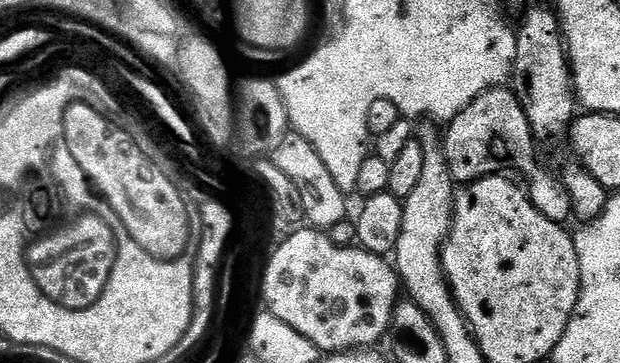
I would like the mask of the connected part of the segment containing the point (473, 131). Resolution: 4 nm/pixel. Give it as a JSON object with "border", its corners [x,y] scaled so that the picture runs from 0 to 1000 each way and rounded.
{"border":[[[806,237],[771,262],[768,278],[761,278],[744,306],[718,361],[711,386],[713,419],[719,424],[719,452],[734,507],[750,510],[768,493],[782,493],[787,482],[837,471],[868,501],[874,526],[856,523],[853,543],[858,565],[865,565],[865,576],[877,587],[877,598],[905,617],[915,612],[913,601],[921,601],[923,554],[916,543],[916,521],[895,474],[892,482],[868,452],[869,408],[852,344],[852,322],[845,322],[845,300],[827,248]]]}

